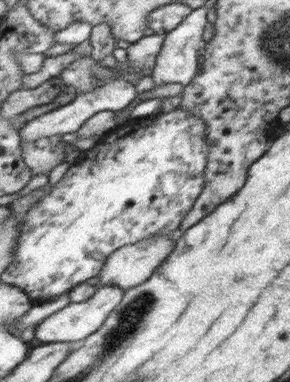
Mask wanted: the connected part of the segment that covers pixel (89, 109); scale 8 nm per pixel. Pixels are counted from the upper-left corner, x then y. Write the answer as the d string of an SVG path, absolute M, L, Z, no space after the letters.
M117 77L104 82L97 89L82 91L73 97L72 101L62 107L58 107L48 113L33 118L17 130L20 141L34 141L39 137L50 137L51 135L62 135L63 133L75 132L89 117L100 111L118 111L133 102L136 98L134 84Z

